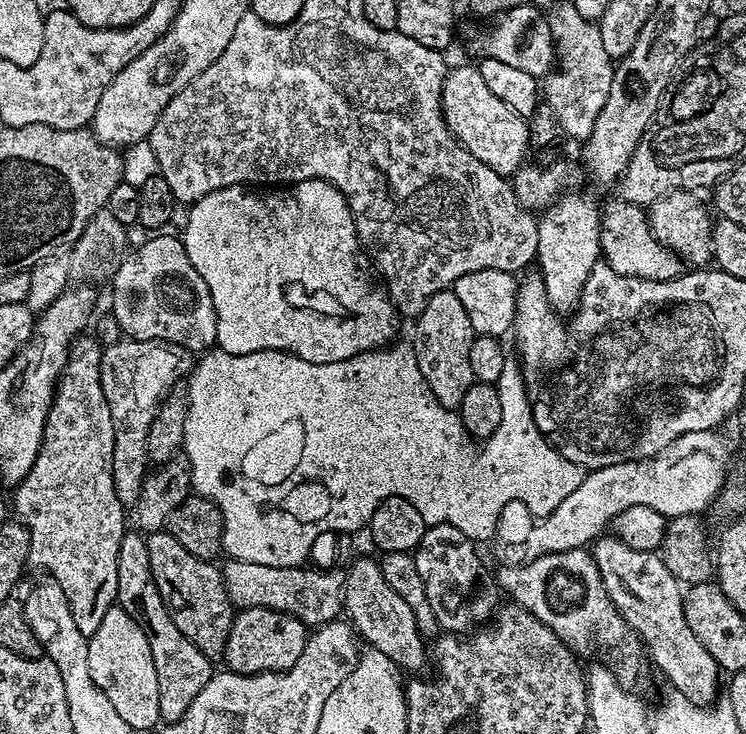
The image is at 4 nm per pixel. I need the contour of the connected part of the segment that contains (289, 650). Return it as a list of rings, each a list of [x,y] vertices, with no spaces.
[[[241,608],[232,617],[222,660],[223,663],[228,663],[225,664],[227,671],[240,672],[244,676],[255,676],[261,672],[285,672],[290,670],[290,666],[294,666],[294,662],[298,662],[298,658],[302,658],[302,650],[306,646],[309,635],[309,625],[285,612],[269,608]]]

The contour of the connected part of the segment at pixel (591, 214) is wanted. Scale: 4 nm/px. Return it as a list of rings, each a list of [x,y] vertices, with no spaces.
[[[565,194],[543,209],[537,219],[538,250],[535,263],[540,264],[538,275],[544,280],[548,301],[561,314],[572,314],[579,309],[580,296],[584,292],[586,282],[594,270],[594,266],[601,263],[600,250],[600,214],[601,205],[595,204],[588,196],[580,194]]]

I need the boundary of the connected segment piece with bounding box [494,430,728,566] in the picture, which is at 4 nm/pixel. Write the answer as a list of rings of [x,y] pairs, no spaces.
[[[714,430],[691,432],[656,456],[591,469],[578,488],[548,516],[529,518],[524,515],[523,505],[511,500],[502,508],[496,523],[494,545],[499,563],[529,564],[546,554],[587,549],[619,513],[633,506],[650,506],[650,510],[658,510],[666,518],[694,516],[703,513],[703,508],[711,509],[721,488],[725,487],[724,463],[728,460],[728,448],[717,434]]]

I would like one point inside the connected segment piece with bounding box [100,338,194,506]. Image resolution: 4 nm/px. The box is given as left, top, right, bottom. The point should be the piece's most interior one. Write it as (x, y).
(136, 374)

